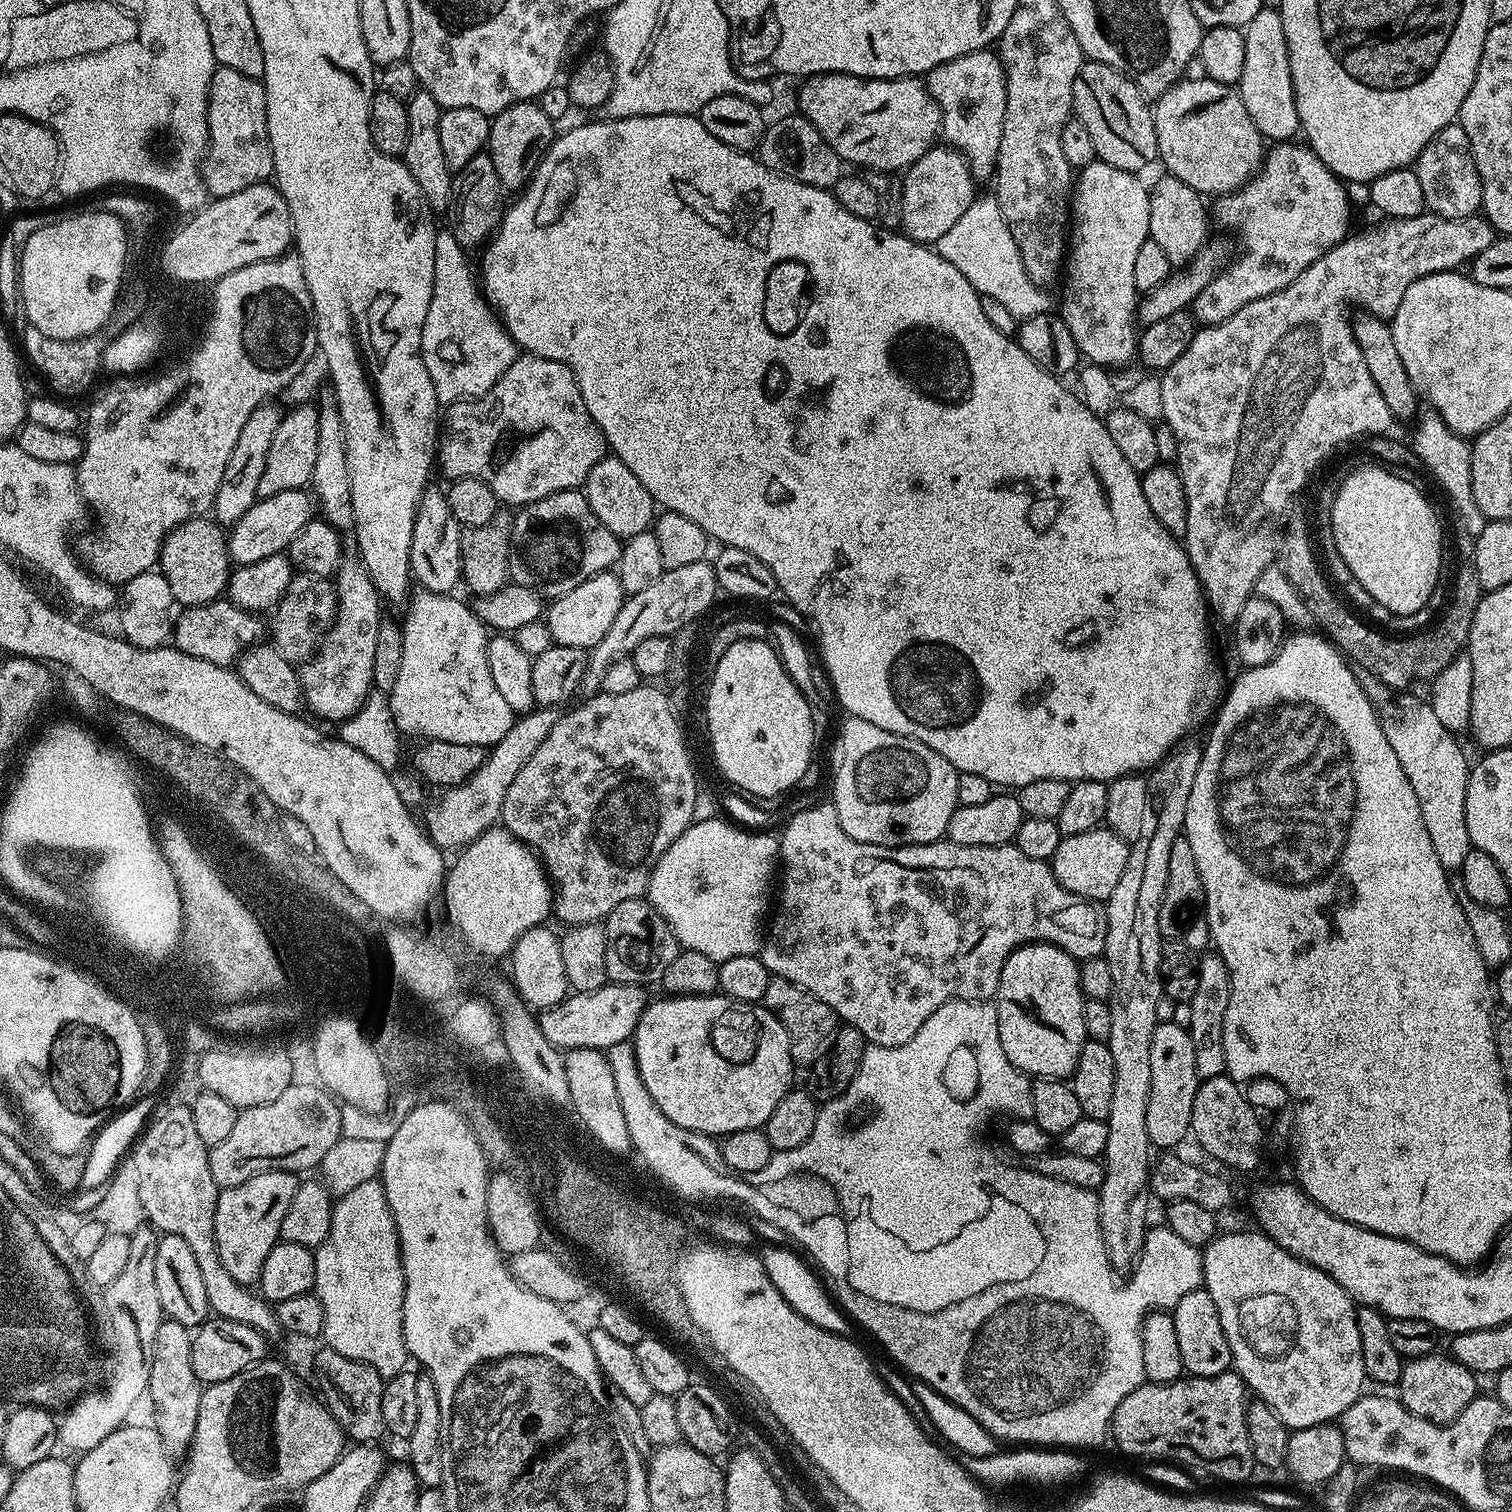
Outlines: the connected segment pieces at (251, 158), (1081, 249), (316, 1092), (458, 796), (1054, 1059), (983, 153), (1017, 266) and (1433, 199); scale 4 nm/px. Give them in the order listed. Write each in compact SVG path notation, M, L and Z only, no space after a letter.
M217 67L208 91L208 151L200 165L204 189L209 197L219 198L265 183L271 176L264 85L246 74L238 74L238 70Z
M1096 159L1093 164L1079 169L1078 175L1074 180L1072 198L1070 201L1070 247L1066 252L1066 267L1062 272L1064 280L1064 297L1060 300L1058 314L1066 322L1066 330L1074 334L1074 342L1085 361L1089 360L1092 364L1101 364L1104 368L1120 368L1123 364L1128 364L1131 360L1135 361L1138 356L1138 324L1137 324L1137 303L1138 293L1134 286L1134 261L1138 254L1138 249L1142 247L1142 242L1148 238L1148 227L1150 226L1150 198L1149 189L1144 188L1140 181L1141 177L1134 172L1118 170L1114 166L1104 163L1103 160Z
M294 1082L290 1086L286 1086L286 1090L280 1097L274 1098L274 1102L266 1102L266 1106L250 1106L249 1108L237 1111L236 1121L230 1129L230 1134L224 1141L218 1142L218 1146L208 1149L208 1161L210 1162L210 1174L214 1174L214 1182L217 1188L223 1190L230 1186L238 1186L242 1182L246 1182L250 1178L254 1178L263 1172L291 1172L293 1174L308 1174L313 1170L319 1169L321 1162L326 1158L326 1154L330 1154L330 1146L334 1145L341 1138L340 1135L340 1110L341 1105L338 1103L335 1096L328 1091L327 1088L319 1083L311 1082L312 1084L300 1084Z
M537 707L521 715L510 726L504 738L489 749L485 761L470 779L443 789L444 792L424 812L422 828L429 839L441 850L463 849L500 820L501 806L504 805L506 790L518 776L518 771L538 750L543 739L555 726L558 719L556 708Z
M1024 944L1015 948L1002 966L1002 978L994 997L998 1014L998 1038L1006 1058L1021 1074L1035 1078L1045 1076L1055 1080L1071 1077L1078 1066L1078 1054L1088 1035L1084 1021L1086 997L1080 988L1080 964L1066 950L1053 944Z
M992 50L962 54L927 72L926 83L942 113L943 139L967 158L976 181L991 181L1006 118L1006 70L999 55Z
M991 195L983 196L973 200L966 214L962 214L962 218L958 218L958 222L936 240L934 251L946 258L946 262L950 262L950 266L954 266L954 270L958 270L958 274L962 274L962 278L966 278L981 296L1002 302L1017 322L1049 311L1048 296L1044 293L1047 291L1026 274L1022 254L1018 254L1014 234L1010 234L1010 226L998 202Z
M1459 122L1450 123L1438 130L1438 134L1434 134L1430 142L1426 142L1426 146L1420 151L1420 157L1414 161L1414 170L1422 185L1424 207L1431 215L1461 220L1481 211L1484 203L1482 182L1478 166L1474 166L1470 138L1466 138L1466 130L1462 130Z

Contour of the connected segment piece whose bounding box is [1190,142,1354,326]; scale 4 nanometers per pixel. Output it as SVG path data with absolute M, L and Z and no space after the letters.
M1276 142L1267 149L1259 172L1247 180L1237 192L1219 197L1215 201L1214 220L1224 228L1236 232L1238 251L1224 271L1217 274L1212 282L1190 305L1190 312L1201 325L1226 322L1230 314L1238 314L1242 306L1258 298L1266 298L1275 292L1281 292L1290 282L1294 282L1309 268L1317 258L1329 252L1331 248L1343 242L1349 235L1348 219L1354 211L1348 199L1348 189L1341 180L1314 155L1311 148L1303 143Z

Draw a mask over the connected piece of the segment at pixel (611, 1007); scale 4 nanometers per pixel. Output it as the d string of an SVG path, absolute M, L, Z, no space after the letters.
M604 984L593 992L572 992L564 1001L539 1013L538 1023L546 1042L561 1050L599 1048L607 1050L627 1044L636 1032L638 1020L648 1005L649 997L638 984Z

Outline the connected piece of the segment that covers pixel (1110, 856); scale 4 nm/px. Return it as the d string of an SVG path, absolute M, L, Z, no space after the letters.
M1107 826L1095 828L1086 834L1063 837L1050 861L1052 873L1066 890L1088 900L1107 902L1110 894L1114 894L1114 886L1118 886L1118 878L1122 878L1122 870L1126 870L1129 847L1129 841L1123 840Z

